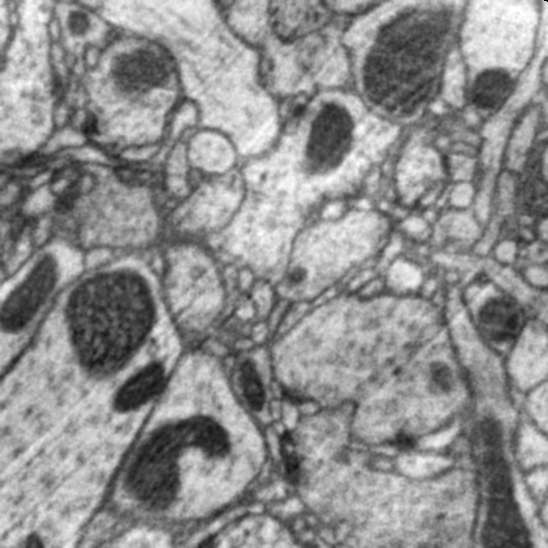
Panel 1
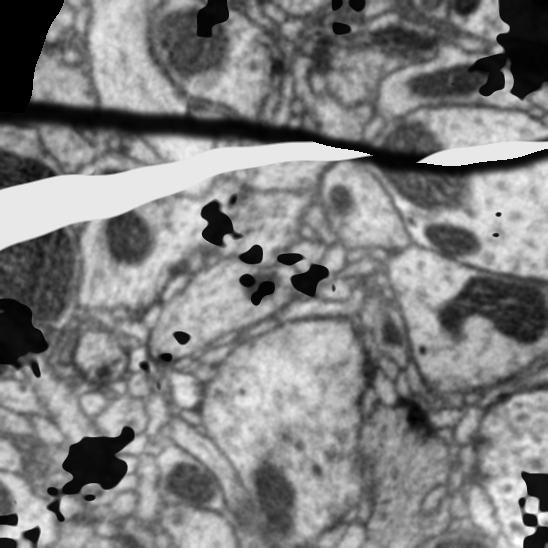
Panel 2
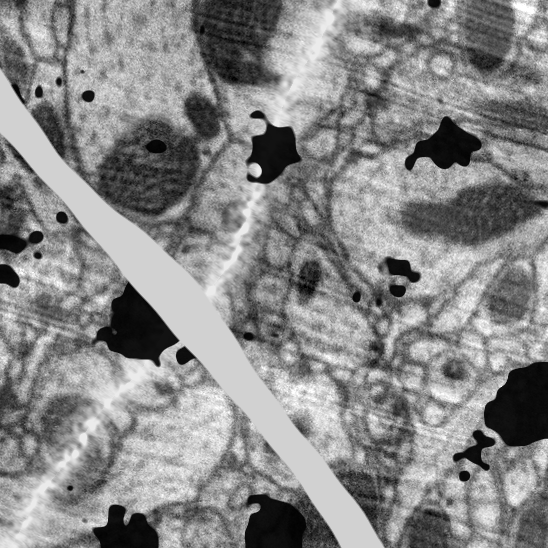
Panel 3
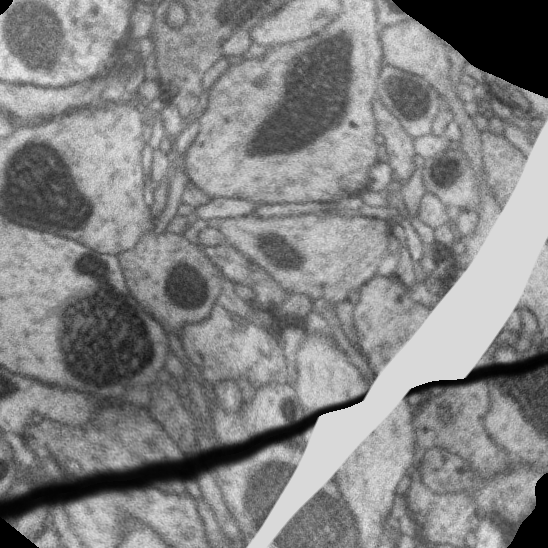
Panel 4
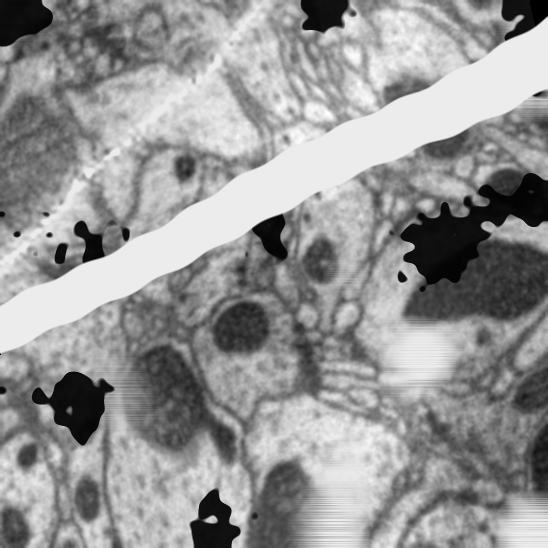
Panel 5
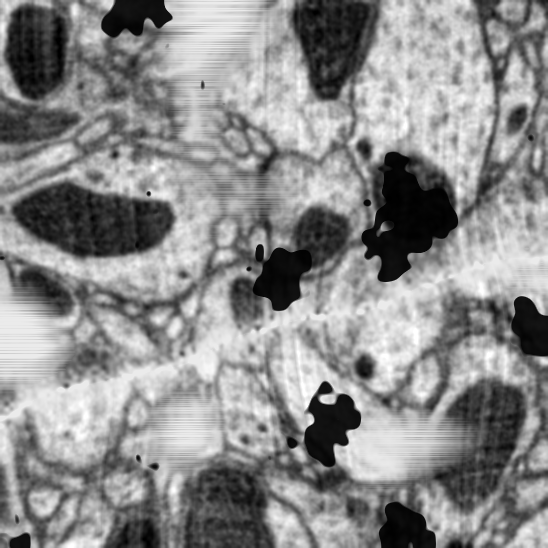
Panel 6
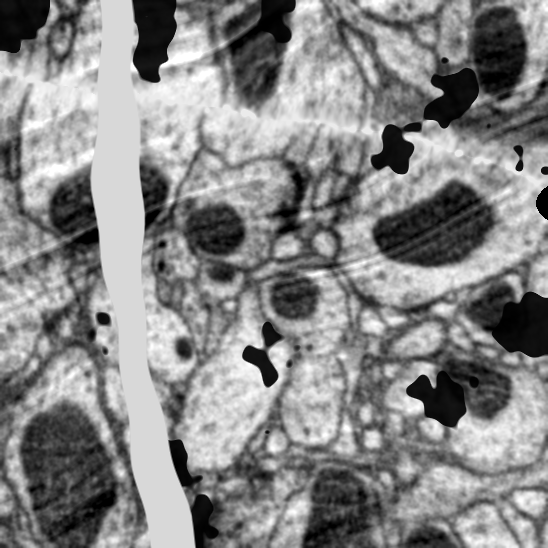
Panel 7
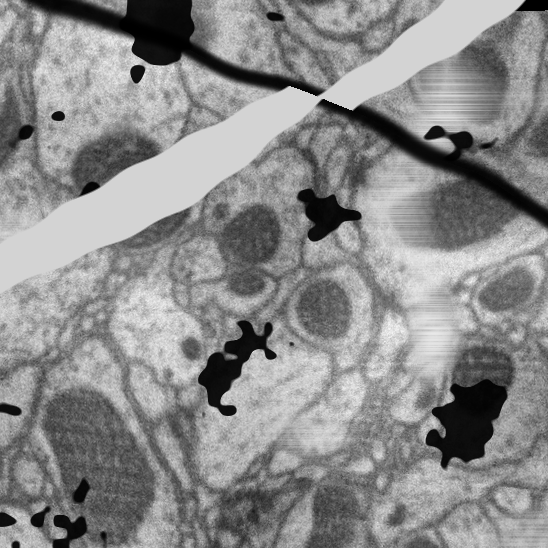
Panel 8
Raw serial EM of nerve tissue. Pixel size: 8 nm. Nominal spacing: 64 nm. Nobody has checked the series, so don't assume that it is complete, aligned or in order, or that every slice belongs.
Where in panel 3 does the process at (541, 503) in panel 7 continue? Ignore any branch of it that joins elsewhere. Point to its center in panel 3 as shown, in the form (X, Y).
(518, 483)

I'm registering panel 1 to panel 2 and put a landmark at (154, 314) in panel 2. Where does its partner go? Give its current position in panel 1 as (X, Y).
(359, 204)

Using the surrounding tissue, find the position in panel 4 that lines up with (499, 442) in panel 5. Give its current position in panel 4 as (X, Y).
(182, 27)

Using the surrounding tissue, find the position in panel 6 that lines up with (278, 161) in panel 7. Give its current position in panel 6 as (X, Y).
(279, 151)

